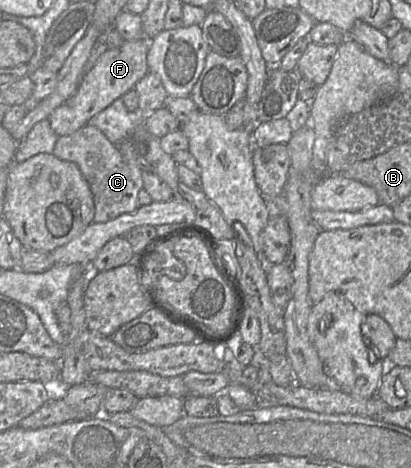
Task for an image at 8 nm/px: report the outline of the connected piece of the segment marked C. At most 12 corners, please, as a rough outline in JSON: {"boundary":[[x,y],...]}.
{"boundary":[[98,128],[58,137],[108,222],[140,206],[143,171]]}

